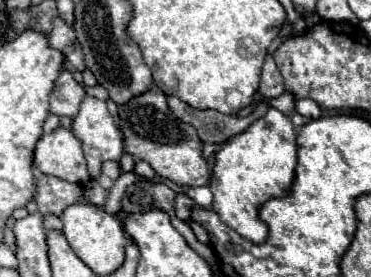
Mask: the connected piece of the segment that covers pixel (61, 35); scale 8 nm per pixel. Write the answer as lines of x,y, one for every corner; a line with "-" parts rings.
53,18
53,30
49,34
49,46
55,50
65,50
73,42
77,42
73,28
69,28
61,18

